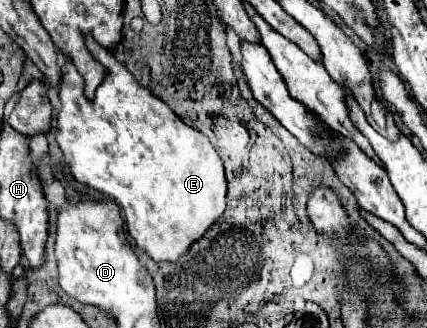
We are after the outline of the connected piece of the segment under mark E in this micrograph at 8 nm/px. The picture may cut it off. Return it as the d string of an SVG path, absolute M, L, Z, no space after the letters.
M87 36L87 48L89 48L89 52L93 54L93 58L99 62L99 64L103 64L105 66L105 70L107 70L107 76L103 78L103 82L99 84L99 88L97 88L97 94L95 94L95 98L93 100L87 100L85 98L85 94L83 94L83 78L77 74L77 70L73 68L73 62L67 58L67 56L63 56L63 66L61 66L61 82L59 82L59 100L61 100L61 110L59 110L59 114L57 114L57 144L59 144L59 148L61 148L61 152L63 152L63 156L65 156L65 162L69 164L69 170L71 170L71 176L77 180L77 182L81 182L81 184L87 184L87 186L91 186L91 188L95 188L95 190L99 190L99 192L103 192L103 194L107 194L123 212L125 212L125 218L127 218L127 230L129 230L129 234L131 234L131 238L135 240L135 244L137 244L137 248L139 250L143 250L147 256L151 256L153 260L175 260L175 258L179 258L183 252L187 252L187 248L189 248L189 244L191 244L191 240L197 240L199 236L203 236L203 232L223 214L223 210L225 210L225 194L227 194L227 182L225 182L225 174L223 174L223 164L221 164L221 158L217 156L217 152L215 152L215 148L211 146L211 142L209 142L209 138L205 136L205 134L199 134L199 130L195 130L195 128L191 128L191 126L187 126L187 124L183 124L181 122L181 118L163 102L163 100L159 100L157 96L153 96L147 88L143 88L143 86L139 86L137 84L137 80L133 78L133 74L105 48L105 46L101 46L101 44L97 44L95 40L93 40L93 36Z

